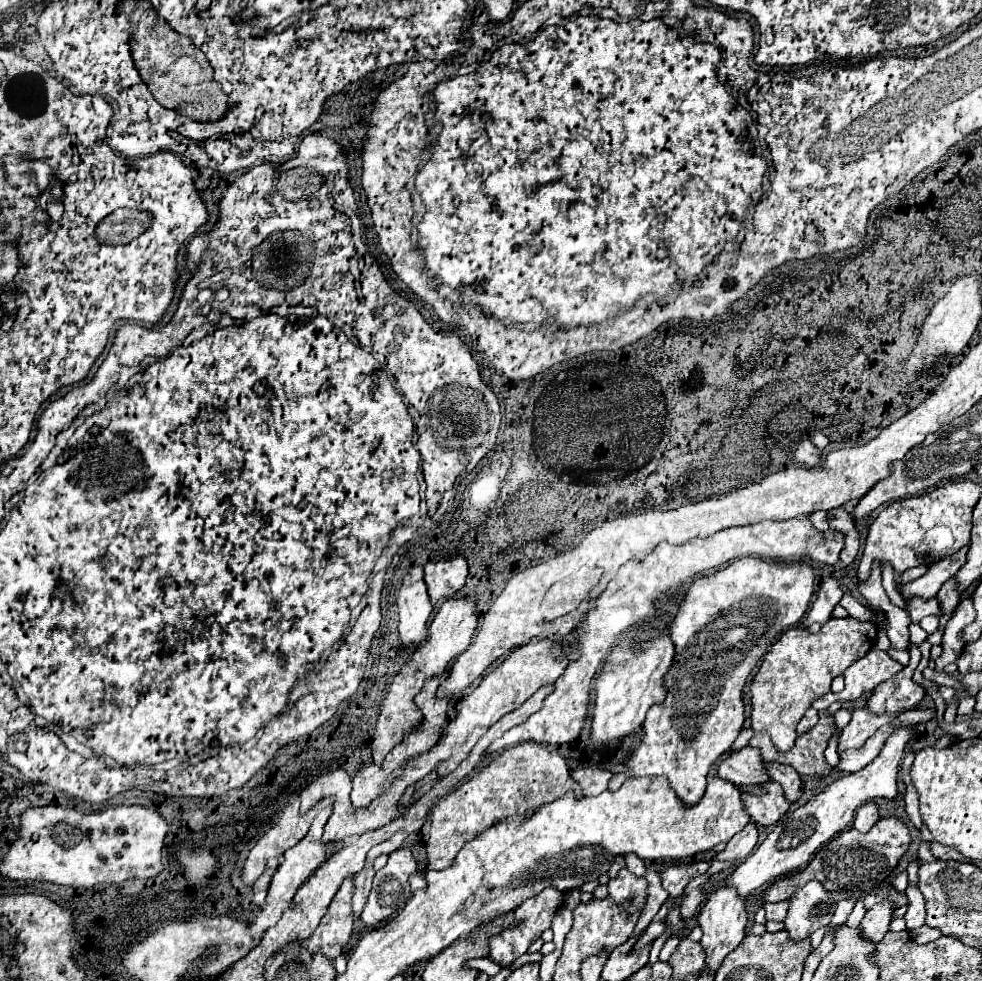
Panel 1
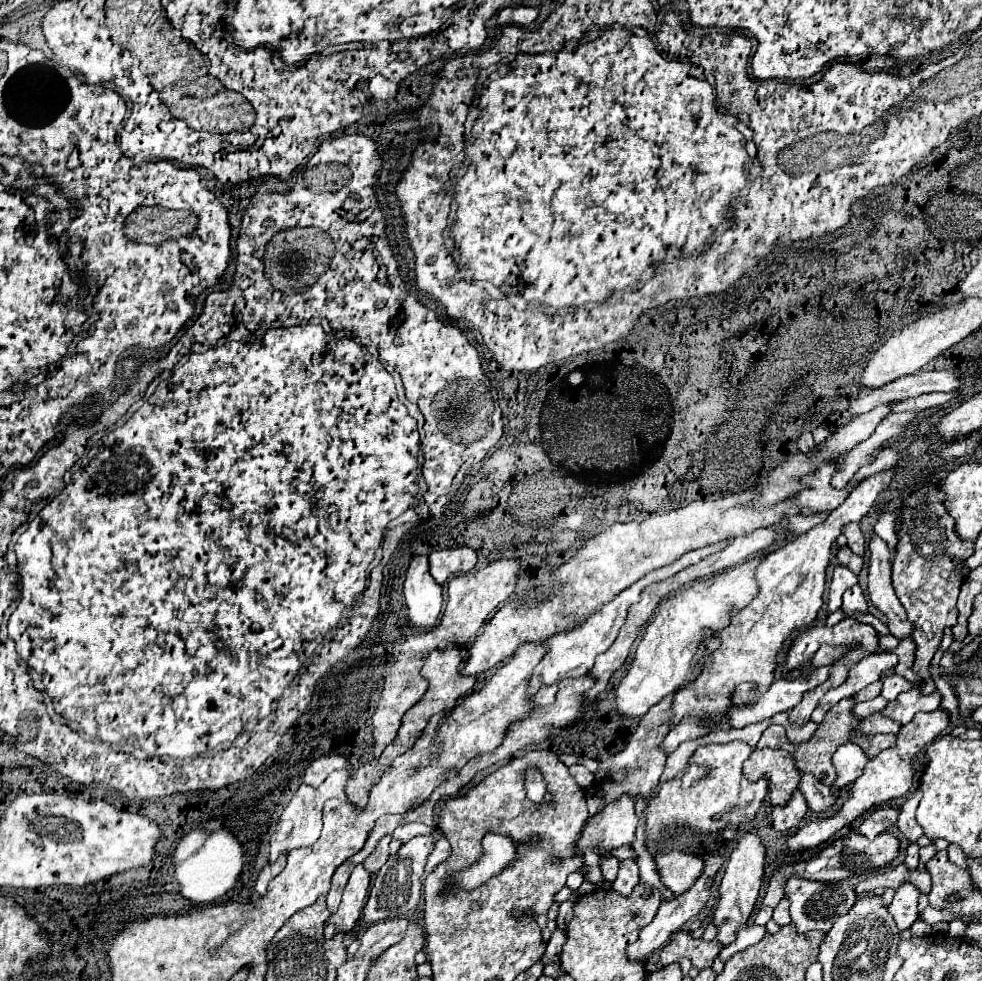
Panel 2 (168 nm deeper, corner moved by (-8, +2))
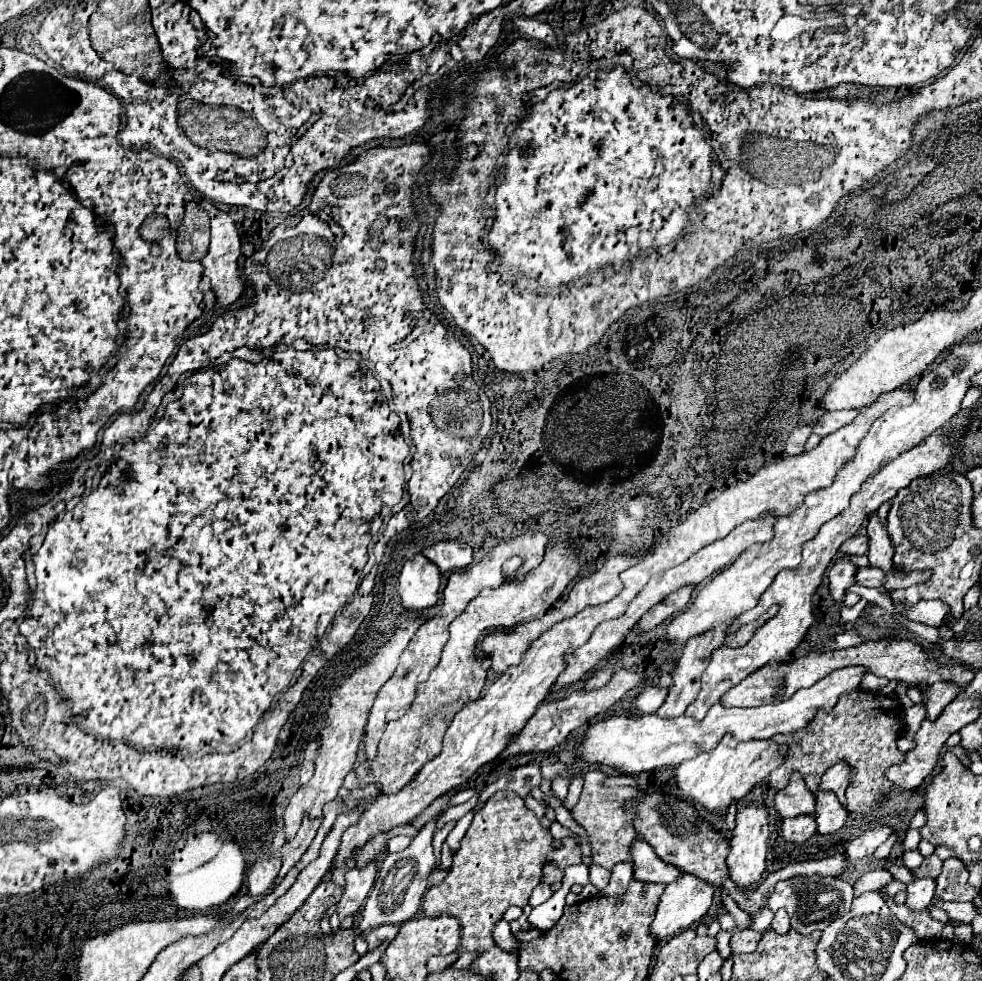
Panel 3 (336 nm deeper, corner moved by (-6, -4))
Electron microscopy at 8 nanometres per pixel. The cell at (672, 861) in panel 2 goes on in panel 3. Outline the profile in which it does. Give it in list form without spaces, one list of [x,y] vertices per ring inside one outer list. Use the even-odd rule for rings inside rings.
[[[637,839],[631,845],[631,863],[633,863],[633,877],[637,881],[645,881],[645,883],[671,883],[675,881],[681,871],[673,865],[663,863],[655,851],[651,849],[651,845],[645,839]]]

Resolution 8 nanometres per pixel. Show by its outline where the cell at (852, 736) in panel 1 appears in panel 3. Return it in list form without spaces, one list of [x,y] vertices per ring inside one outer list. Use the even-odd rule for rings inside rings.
[[[935,683],[925,693],[925,707],[927,707],[927,719],[935,721],[941,711],[953,701],[953,697],[959,693],[959,687],[955,683]]]

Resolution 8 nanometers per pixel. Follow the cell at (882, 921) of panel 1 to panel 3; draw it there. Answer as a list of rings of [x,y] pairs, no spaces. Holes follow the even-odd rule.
[[[933,877],[915,879],[913,883],[907,885],[907,903],[905,905],[913,911],[927,909],[931,899],[935,897],[935,887],[937,887],[937,881]]]

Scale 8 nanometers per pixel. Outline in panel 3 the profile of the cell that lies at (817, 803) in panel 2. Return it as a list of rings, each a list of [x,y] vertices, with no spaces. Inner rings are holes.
[[[817,793],[817,829],[821,835],[839,831],[847,821],[847,809],[837,801],[835,793]]]

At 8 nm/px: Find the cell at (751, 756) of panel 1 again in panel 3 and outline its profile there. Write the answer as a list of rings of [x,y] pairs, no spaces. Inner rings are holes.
[[[793,773],[791,783],[777,793],[775,809],[781,817],[813,815],[815,813],[815,793],[805,787],[805,781],[799,773]]]

